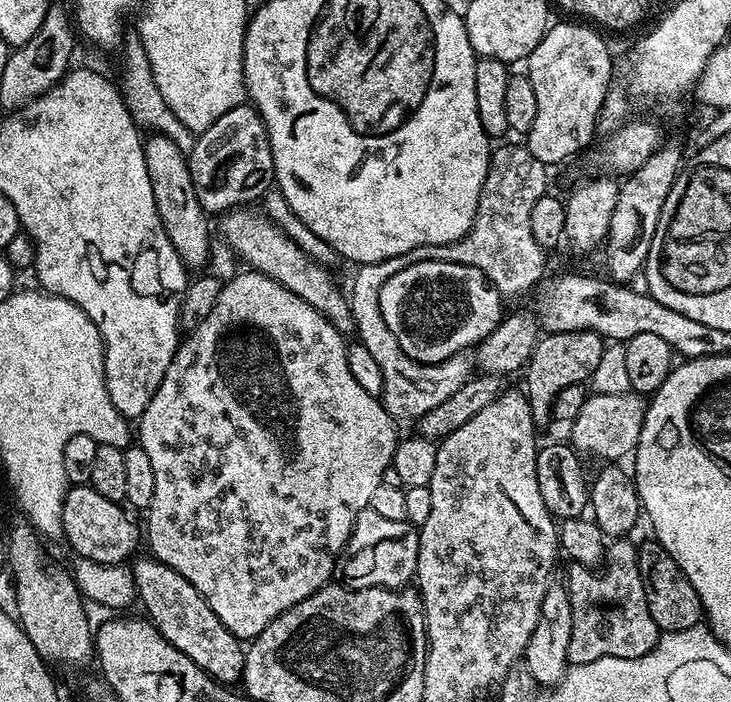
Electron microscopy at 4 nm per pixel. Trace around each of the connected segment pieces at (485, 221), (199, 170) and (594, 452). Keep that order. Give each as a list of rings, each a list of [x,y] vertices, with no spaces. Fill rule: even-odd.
[[[523,143],[497,147],[488,163],[486,182],[482,186],[472,228],[466,235],[453,244],[422,246],[402,254],[400,258],[386,258],[355,269],[356,277],[348,296],[348,305],[356,323],[354,332],[360,335],[357,336],[359,344],[374,354],[382,369],[382,403],[397,421],[419,421],[420,417],[434,410],[434,406],[446,402],[446,398],[450,398],[450,394],[457,392],[473,375],[474,360],[467,351],[455,352],[437,364],[419,364],[417,360],[410,359],[406,350],[398,346],[398,338],[394,338],[390,326],[386,326],[380,305],[382,286],[386,286],[388,279],[406,264],[415,264],[417,260],[453,260],[482,270],[492,287],[500,291],[501,297],[520,296],[534,287],[544,272],[546,250],[534,242],[534,234],[530,231],[530,210],[534,210],[534,202],[549,191],[548,172],[546,165],[538,162]]]
[[[248,102],[234,106],[234,110],[226,110],[226,114],[222,114],[222,118],[210,126],[210,130],[199,133],[196,145],[187,153],[187,157],[190,178],[194,178],[194,194],[198,194],[198,202],[209,214],[231,212],[234,208],[256,202],[252,200],[259,201],[273,187],[276,178],[268,131],[256,109]]]
[[[631,390],[623,391],[589,395],[582,410],[578,410],[578,418],[570,422],[570,443],[577,453],[589,452],[590,455],[604,460],[600,462],[620,462],[623,461],[623,456],[631,457],[635,453],[644,425],[646,400],[643,395]]]

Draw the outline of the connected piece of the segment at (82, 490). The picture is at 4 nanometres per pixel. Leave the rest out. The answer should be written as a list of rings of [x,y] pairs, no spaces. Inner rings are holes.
[[[90,486],[69,487],[64,493],[60,515],[64,540],[73,548],[76,556],[84,556],[99,564],[124,564],[127,556],[136,548],[136,528],[127,514],[117,501],[102,498],[102,494]]]

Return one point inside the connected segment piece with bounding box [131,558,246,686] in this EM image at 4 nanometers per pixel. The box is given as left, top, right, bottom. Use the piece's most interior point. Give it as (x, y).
(183, 617)

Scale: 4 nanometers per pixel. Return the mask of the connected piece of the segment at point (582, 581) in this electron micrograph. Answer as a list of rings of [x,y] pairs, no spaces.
[[[620,538],[607,545],[608,572],[584,564],[567,565],[566,587],[570,614],[574,614],[574,626],[570,626],[569,665],[594,662],[607,656],[642,658],[660,641],[662,633],[654,618],[650,618],[650,606],[646,606],[646,590],[642,590],[642,574],[638,574],[637,545],[632,542]]]

